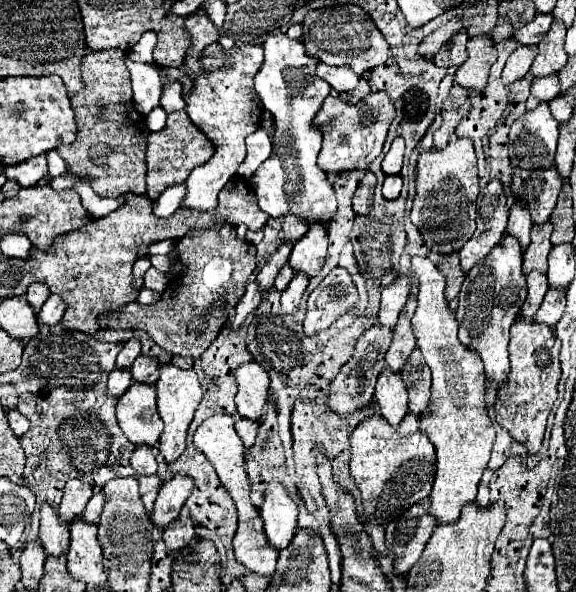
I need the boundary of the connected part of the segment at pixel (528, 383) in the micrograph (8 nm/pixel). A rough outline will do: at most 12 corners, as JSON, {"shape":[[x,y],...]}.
{"shape":[[516,319],[496,421],[530,453],[560,381],[554,327]]}

